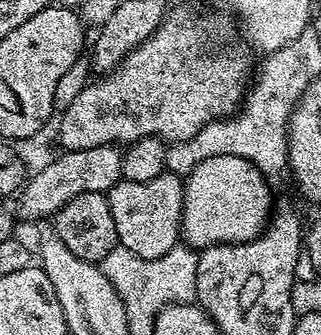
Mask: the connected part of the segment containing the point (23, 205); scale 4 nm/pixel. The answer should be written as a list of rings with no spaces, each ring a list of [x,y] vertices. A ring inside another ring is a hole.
[[[108,144],[107,146],[95,146],[91,150],[75,150],[74,152],[62,151],[58,160],[45,164],[37,173],[28,177],[27,183],[22,187],[16,197],[18,217],[25,220],[41,220],[52,217],[67,202],[83,193],[108,193],[110,188],[118,183],[123,176],[121,168],[120,147]]]

